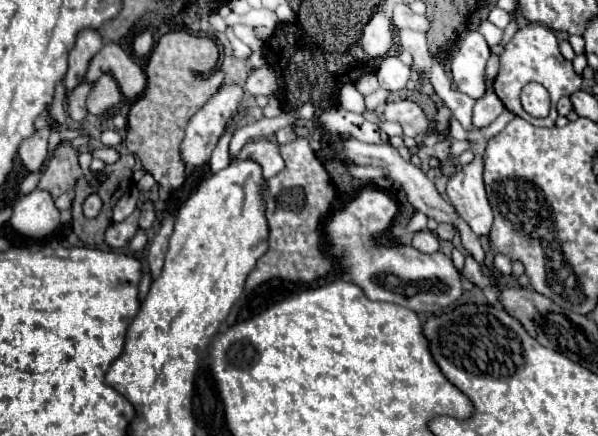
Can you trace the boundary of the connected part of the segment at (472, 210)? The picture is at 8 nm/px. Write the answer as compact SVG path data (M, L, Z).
M505 109L505 111L495 119L495 123L491 123L489 127L471 131L471 133L467 133L467 131L459 125L459 121L457 121L455 117L451 117L451 121L449 121L449 135L451 135L451 139L471 139L471 141L473 141L475 161L469 163L469 165L465 165L465 167L461 167L461 171L457 171L457 173L449 179L449 183L447 183L447 195L449 195L449 201L453 203L455 211L459 213L459 217L461 217L479 237L481 237L481 235L489 235L491 225L493 225L493 211L491 211L491 205L489 205L489 201L487 201L485 187L483 187L483 151L485 151L487 141L489 141L495 133L499 133L499 129L503 129L513 117L515 117L515 115L513 115L509 109Z

